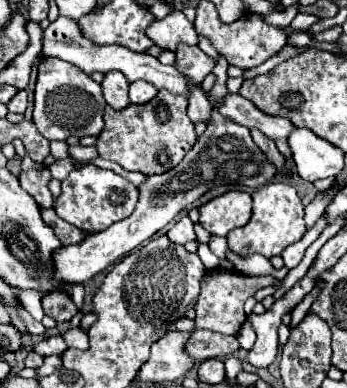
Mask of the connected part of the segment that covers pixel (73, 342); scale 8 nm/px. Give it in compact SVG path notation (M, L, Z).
M73 328L69 330L65 336L65 342L69 348L77 348L77 350L87 350L89 348L89 338L85 332L81 332L79 328Z

